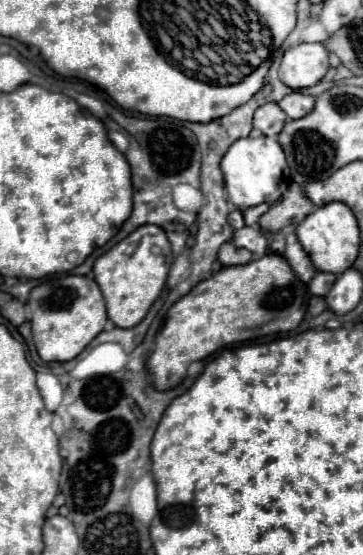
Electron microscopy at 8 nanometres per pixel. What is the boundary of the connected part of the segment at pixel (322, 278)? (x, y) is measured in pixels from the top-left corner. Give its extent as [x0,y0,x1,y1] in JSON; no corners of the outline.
[308,271,336,297]

